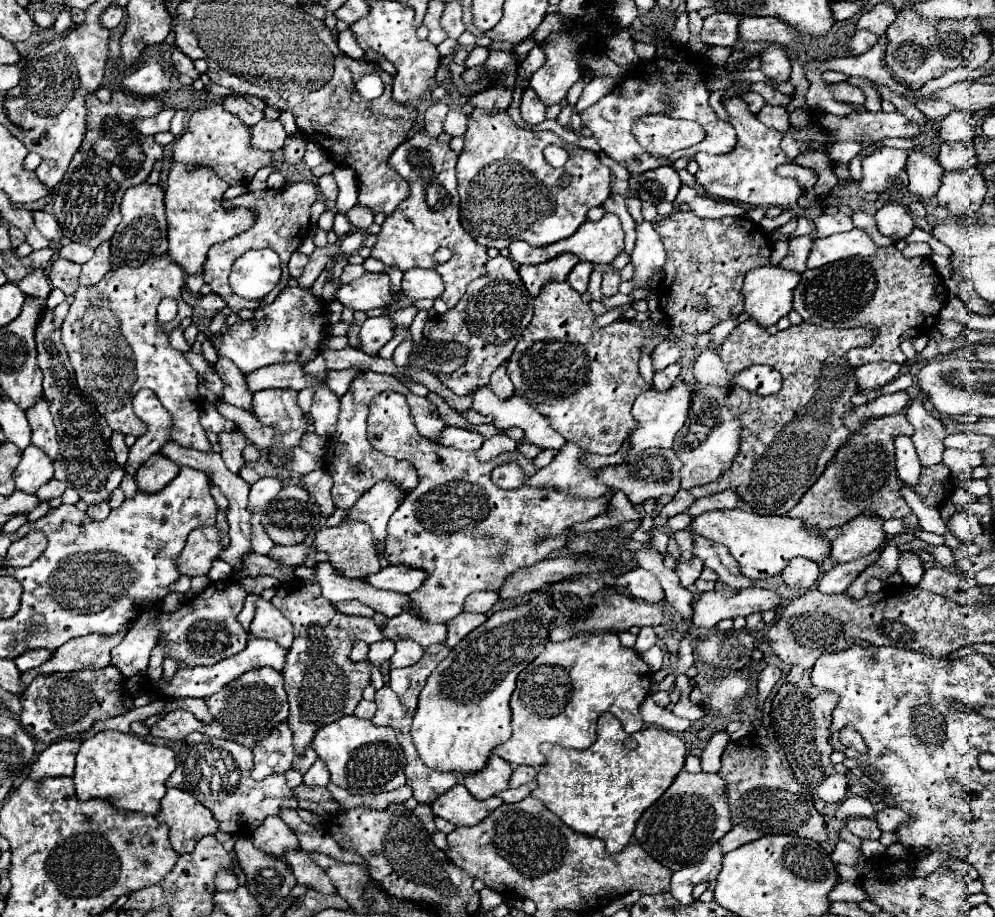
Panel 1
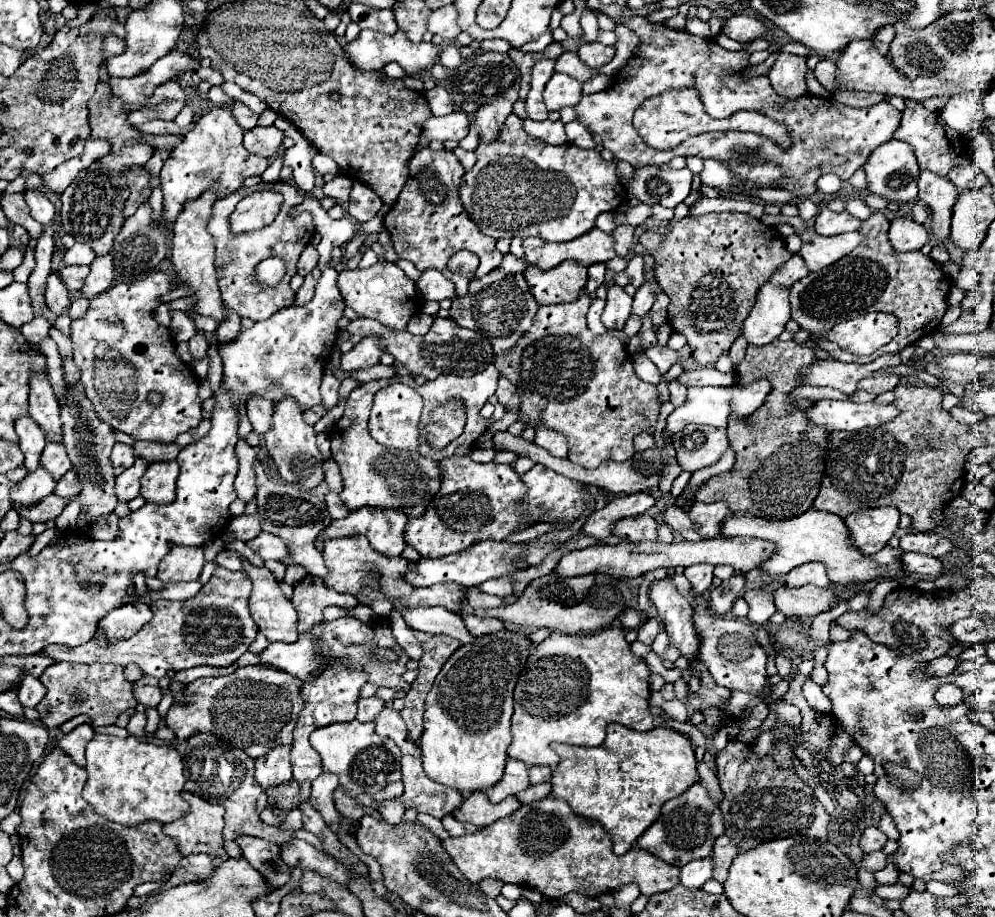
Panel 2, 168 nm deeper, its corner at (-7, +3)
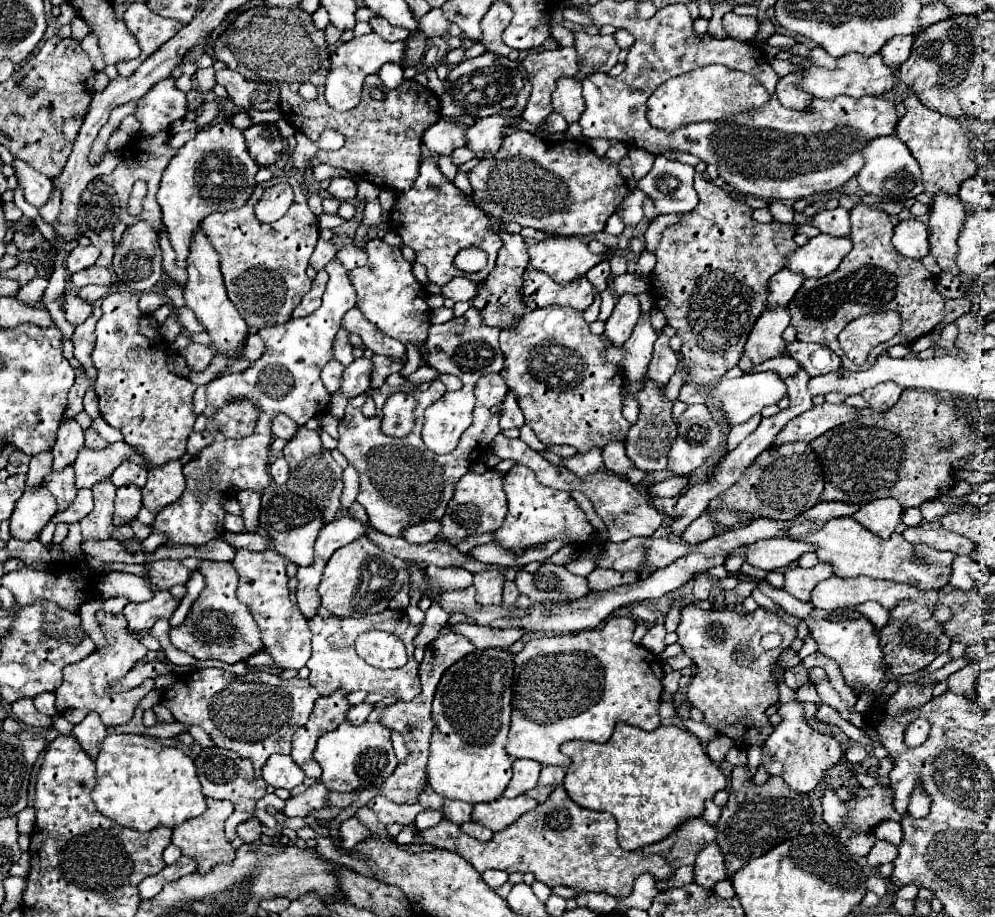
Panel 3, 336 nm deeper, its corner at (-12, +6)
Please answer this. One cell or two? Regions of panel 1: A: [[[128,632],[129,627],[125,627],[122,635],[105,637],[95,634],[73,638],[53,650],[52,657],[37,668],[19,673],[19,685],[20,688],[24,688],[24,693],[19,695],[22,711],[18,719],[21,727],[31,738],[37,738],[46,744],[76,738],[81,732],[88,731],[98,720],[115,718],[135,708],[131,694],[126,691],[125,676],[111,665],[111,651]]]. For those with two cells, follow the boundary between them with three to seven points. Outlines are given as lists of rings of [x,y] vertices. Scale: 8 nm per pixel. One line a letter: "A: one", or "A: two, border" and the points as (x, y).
A: two, border (111, 666), (41, 674), (24, 688)

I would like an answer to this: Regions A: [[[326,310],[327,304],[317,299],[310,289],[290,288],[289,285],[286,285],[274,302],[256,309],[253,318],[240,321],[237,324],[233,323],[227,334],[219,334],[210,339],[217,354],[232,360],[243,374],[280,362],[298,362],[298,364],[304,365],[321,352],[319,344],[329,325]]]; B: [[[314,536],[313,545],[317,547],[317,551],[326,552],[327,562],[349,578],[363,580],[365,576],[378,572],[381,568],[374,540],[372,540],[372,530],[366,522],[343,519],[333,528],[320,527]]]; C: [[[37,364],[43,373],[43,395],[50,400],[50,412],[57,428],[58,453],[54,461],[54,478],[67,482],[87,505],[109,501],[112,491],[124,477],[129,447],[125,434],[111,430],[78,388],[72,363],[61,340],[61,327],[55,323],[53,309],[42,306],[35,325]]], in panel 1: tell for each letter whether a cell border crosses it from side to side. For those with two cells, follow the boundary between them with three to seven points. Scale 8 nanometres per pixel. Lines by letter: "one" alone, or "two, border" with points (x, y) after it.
A: one
B: one
C: two, border (113, 431), (109, 438), (109, 443), (114, 453), (114, 459), (124, 467)

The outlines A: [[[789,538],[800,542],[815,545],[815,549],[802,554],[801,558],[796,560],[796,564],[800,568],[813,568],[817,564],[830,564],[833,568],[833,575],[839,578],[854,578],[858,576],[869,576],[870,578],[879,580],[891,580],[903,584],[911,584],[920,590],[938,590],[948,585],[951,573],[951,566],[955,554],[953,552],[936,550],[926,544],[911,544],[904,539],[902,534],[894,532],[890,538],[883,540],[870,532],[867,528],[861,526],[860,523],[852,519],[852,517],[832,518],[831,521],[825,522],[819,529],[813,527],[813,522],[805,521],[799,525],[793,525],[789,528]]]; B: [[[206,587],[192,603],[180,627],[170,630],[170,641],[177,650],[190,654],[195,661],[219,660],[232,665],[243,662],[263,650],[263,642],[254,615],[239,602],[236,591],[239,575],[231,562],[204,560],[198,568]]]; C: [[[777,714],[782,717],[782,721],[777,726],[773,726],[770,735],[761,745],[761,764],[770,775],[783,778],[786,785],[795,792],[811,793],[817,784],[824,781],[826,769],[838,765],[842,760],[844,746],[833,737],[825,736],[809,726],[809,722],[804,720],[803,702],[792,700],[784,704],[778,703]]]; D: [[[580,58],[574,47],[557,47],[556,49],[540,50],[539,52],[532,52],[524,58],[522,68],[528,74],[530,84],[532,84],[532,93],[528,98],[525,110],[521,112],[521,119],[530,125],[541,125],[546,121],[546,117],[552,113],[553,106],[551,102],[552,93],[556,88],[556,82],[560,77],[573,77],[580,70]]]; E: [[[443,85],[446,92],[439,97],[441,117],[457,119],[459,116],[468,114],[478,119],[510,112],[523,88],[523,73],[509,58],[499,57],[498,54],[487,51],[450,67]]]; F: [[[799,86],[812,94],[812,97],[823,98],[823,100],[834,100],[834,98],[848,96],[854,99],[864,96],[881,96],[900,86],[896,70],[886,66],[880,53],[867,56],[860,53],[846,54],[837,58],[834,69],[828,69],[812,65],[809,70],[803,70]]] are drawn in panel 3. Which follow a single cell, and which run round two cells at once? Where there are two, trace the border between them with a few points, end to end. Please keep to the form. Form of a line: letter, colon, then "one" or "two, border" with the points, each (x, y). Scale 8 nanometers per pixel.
A: one
B: one
C: one
D: one
E: one
F: one

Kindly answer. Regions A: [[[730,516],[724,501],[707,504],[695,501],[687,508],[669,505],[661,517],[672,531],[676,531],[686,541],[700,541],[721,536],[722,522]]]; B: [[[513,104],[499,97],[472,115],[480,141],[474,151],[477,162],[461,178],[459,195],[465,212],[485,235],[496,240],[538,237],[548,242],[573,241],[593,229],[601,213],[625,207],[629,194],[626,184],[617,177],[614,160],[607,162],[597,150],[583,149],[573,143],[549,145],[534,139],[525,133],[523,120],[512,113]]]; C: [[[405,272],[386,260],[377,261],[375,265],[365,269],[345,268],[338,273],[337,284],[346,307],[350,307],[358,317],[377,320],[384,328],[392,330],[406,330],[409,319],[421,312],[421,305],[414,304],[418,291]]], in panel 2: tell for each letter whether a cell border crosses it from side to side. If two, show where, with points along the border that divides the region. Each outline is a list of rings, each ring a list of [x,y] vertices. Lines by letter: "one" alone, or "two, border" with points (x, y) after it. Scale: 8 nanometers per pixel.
A: two, border (687, 508), (688, 517), (693, 527), (703, 537)
B: two, border (511, 113), (506, 117), (500, 132), (493, 140), (480, 142)
C: one

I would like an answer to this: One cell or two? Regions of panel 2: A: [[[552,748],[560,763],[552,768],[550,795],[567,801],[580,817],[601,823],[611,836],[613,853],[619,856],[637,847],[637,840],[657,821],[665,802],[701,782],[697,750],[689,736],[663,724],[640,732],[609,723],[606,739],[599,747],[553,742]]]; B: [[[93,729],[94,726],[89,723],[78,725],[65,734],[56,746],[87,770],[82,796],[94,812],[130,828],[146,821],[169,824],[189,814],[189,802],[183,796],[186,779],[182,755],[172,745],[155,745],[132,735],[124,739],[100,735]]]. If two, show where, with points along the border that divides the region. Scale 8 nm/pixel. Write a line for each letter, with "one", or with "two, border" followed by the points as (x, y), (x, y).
A: one
B: two, border (95, 733), (85, 746), (84, 766)

